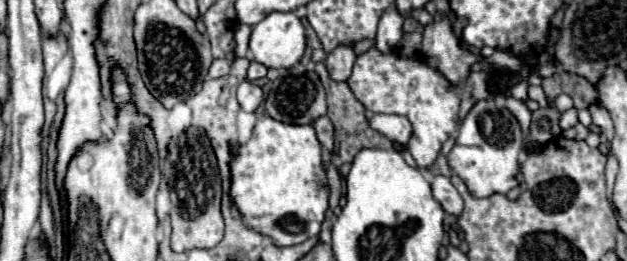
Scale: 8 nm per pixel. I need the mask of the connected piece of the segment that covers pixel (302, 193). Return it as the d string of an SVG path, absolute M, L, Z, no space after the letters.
M263 115L251 139L235 151L231 197L245 223L271 237L275 245L299 245L319 235L329 207L329 185L313 125L289 125Z

